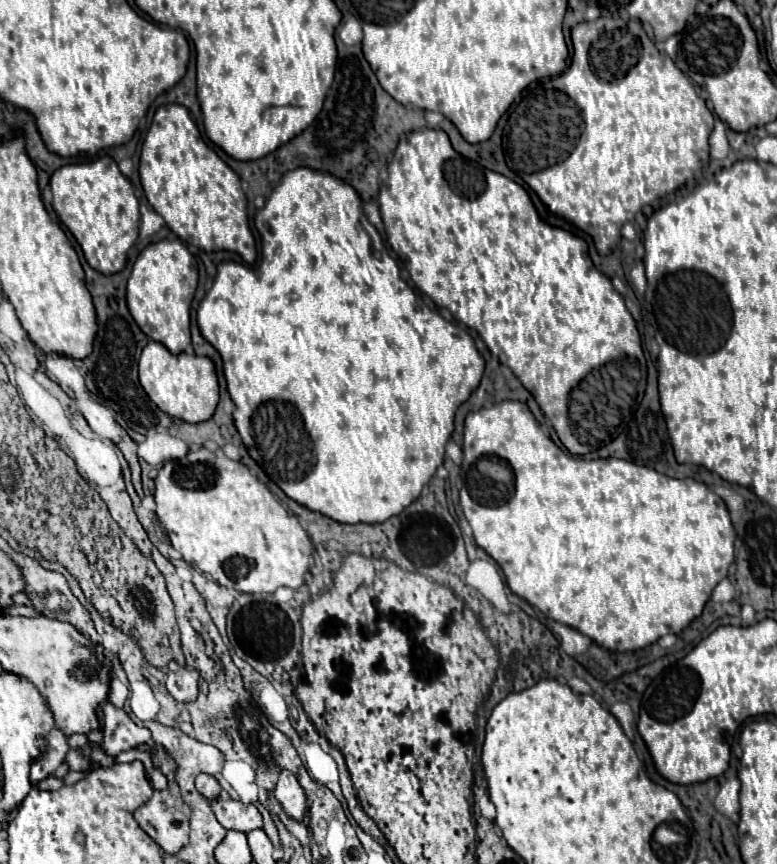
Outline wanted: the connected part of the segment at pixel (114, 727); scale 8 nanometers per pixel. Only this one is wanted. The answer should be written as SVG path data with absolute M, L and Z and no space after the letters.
M104 703L104 705L102 705L102 711L104 711L104 741L102 741L102 747L104 747L104 751L106 751L108 755L116 757L118 753L122 753L122 751L126 751L126 749L136 749L138 745L150 745L150 747L154 747L154 751L152 751L152 763L154 763L154 767L160 767L160 765L162 765L164 755L160 755L160 751L156 749L156 743L152 741L150 731L148 731L146 727L136 725L136 723L128 717L128 713L126 713L124 709L114 707L112 703Z

